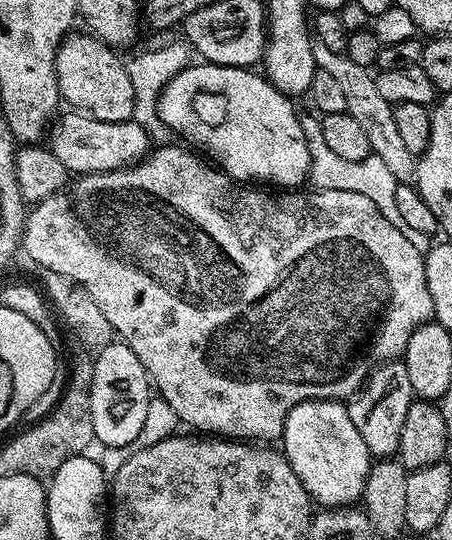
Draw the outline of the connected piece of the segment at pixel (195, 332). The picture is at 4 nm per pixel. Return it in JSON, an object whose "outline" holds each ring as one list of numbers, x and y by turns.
{"outline":[[171,144,168,148,157,149,156,152,154,149,146,158,128,167,118,168,112,172,88,172,72,179,68,187,39,201,26,213,23,222,21,248,24,253,27,251,27,256,33,263,40,264,41,267,48,268,49,271,56,272,59,276,64,276,67,282,83,287,90,294,91,300,97,302,101,314,105,314,111,329,118,335,120,332,123,335,120,336,122,343,130,346,133,354,137,354,137,358,143,364,143,369,147,371,151,384,157,389,158,395,163,396,165,402,169,402,169,406,173,406,173,410,177,410,177,418,186,427,187,424,191,427,188,429,198,430,203,434,216,434,221,438,240,438,245,442,275,442,282,437,283,420,289,414,289,410,293,410,295,404,300,404,306,400,337,400,343,402,354,396,378,364,384,364,386,360,402,357,409,338,422,324,428,323,434,317,433,298,429,298,429,288,425,282,424,253,417,251,405,239,405,234,401,234,401,230,397,230,397,226,393,226,387,221,381,214,381,210,377,210,377,206,373,206,373,202,369,202,369,198,365,198,365,194,353,194,353,190,325,190,324,188,303,192,304,190,264,190,259,186,244,186,242,183,232,180,226,172,220,170,214,163,208,162,202,155,196,154,186,147,183,148]]}

